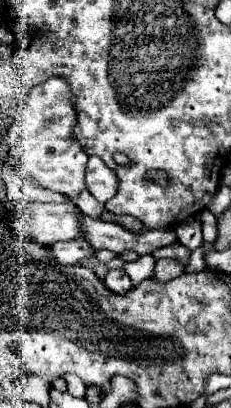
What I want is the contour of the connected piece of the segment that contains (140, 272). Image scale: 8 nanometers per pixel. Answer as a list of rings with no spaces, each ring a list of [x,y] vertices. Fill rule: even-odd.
[[[149,254],[149,256],[141,256],[137,262],[125,264],[123,272],[127,272],[133,278],[133,284],[137,286],[137,284],[141,284],[143,280],[147,280],[151,276],[153,266],[155,266],[155,258]]]

